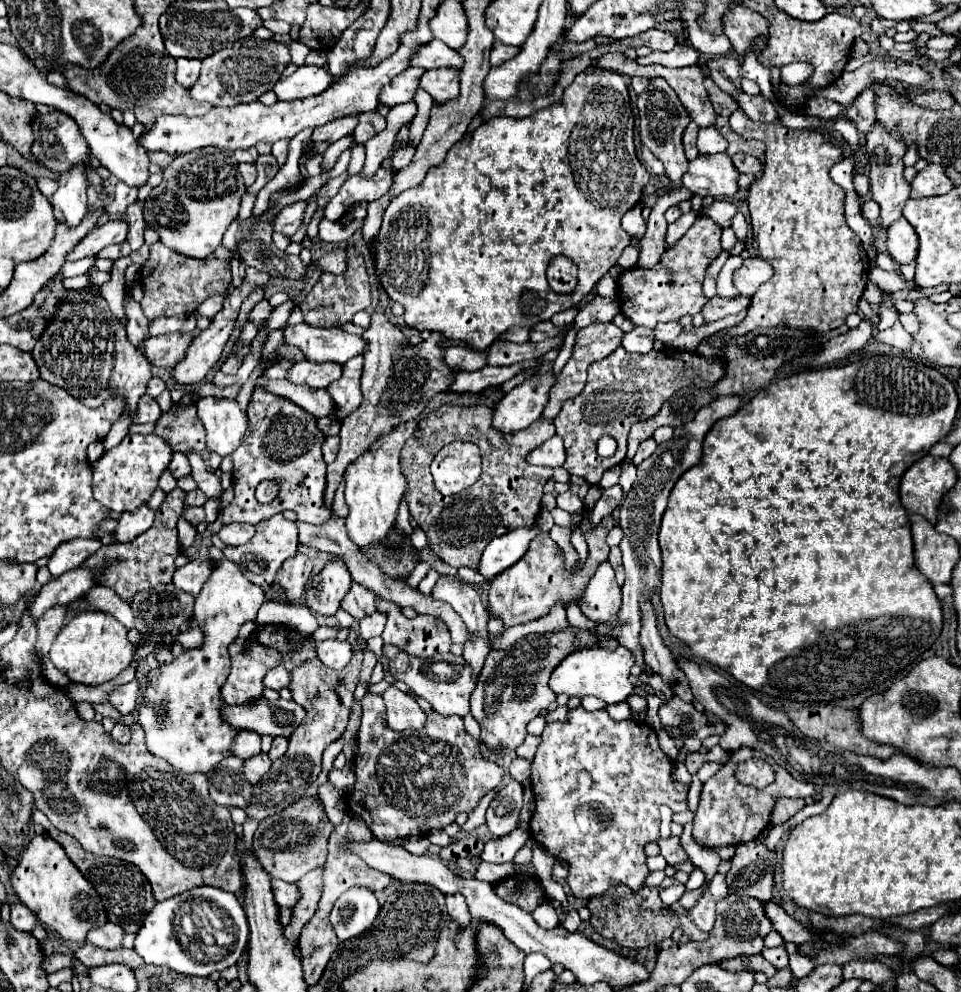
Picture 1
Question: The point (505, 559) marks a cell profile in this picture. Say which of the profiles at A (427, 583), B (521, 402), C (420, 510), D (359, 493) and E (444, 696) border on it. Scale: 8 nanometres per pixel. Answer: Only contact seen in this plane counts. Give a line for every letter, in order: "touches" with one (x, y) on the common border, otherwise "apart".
A: apart
B: apart
C: touches (506, 533)
D: apart
E: apart

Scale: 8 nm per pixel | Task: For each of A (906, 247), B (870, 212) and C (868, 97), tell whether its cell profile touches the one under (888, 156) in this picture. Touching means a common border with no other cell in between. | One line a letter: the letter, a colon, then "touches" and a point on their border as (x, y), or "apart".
A: touches (893, 223)
B: touches (878, 207)
C: touches (869, 128)

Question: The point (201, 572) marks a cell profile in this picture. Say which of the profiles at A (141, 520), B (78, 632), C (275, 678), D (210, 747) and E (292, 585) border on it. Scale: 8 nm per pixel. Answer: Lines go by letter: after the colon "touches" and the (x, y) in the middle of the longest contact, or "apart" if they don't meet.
A: apart
B: apart
C: apart
D: touches (207, 580)
E: apart

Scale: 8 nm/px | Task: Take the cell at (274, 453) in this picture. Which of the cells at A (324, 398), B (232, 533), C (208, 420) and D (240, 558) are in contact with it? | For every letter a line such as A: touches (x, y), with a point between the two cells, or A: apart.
A: touches (287, 400)
B: touches (239, 522)
C: touches (243, 434)
D: touches (268, 517)

